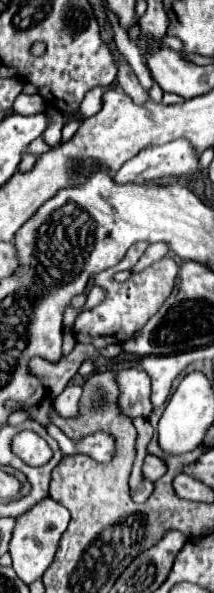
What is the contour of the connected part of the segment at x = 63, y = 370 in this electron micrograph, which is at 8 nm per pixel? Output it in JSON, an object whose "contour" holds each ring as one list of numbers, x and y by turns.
{"contour":[[75,344,73,352,65,358,61,358,57,364,49,364,45,360,31,360,33,372,45,380,45,386,51,390,51,396,57,396,67,382,77,374,79,366,89,360,89,346,85,344]]}

